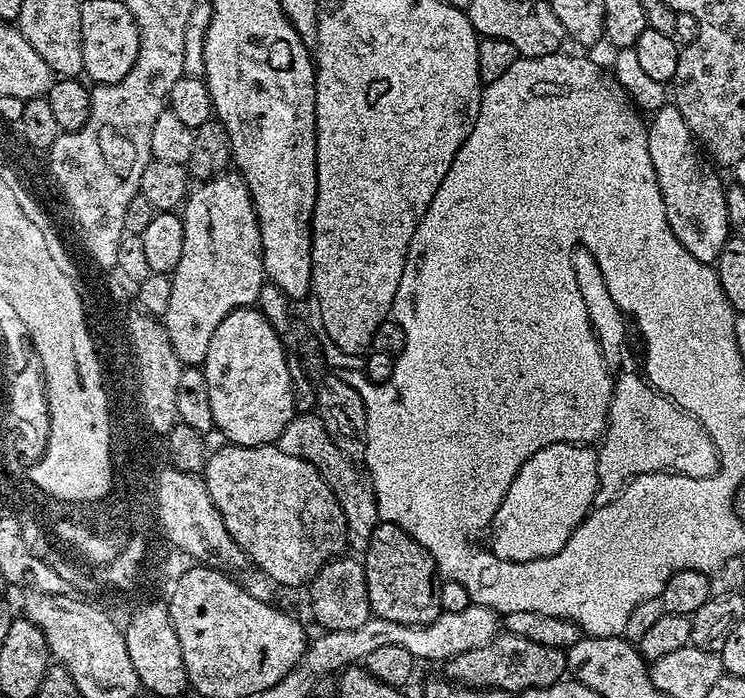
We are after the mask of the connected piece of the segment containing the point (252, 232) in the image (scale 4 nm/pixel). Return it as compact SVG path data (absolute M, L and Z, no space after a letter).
M238 174L215 175L193 187L182 205L182 258L171 273L170 304L162 323L181 365L203 365L214 330L234 310L255 305L266 283L260 227L252 199Z

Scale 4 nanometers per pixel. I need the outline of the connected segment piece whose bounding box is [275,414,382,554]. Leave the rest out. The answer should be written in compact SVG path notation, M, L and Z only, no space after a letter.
M296 414L282 430L275 445L282 450L282 454L290 454L290 458L302 458L318 470L322 482L330 486L338 506L342 506L342 514L346 518L346 534L348 548L353 553L362 554L370 546L370 538L374 530L381 524L378 514L378 498L367 471L359 463L353 462L349 456L342 454L338 446L326 434L326 426L314 414Z

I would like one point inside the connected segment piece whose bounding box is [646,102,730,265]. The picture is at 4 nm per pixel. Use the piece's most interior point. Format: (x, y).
(695, 198)

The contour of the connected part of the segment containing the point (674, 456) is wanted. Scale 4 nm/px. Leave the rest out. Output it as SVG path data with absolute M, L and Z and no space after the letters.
M624 372L615 377L608 411L608 429L604 431L598 444L598 490L594 494L593 509L606 506L618 496L635 476L651 472L676 472L679 476L688 476L692 480L709 480L720 468L720 459L716 453L710 434L689 412L684 412L668 396L657 392L643 375L635 376Z

